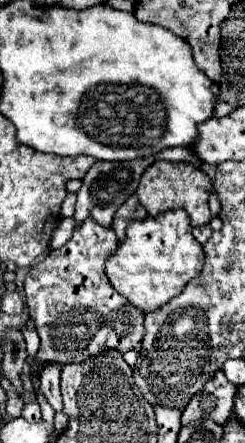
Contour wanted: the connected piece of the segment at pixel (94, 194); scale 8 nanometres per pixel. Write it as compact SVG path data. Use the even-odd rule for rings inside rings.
M177 147L177 149L165 149L157 155L151 155L151 157L145 157L145 159L133 159L133 161L119 161L119 163L107 163L107 161L97 161L83 177L83 187L77 191L77 205L75 205L75 223L81 225L81 221L87 221L87 219L93 219L97 221L99 225L105 225L105 227L111 227L113 223L113 215L115 211L135 193L137 185L139 185L139 179L143 175L143 171L157 159L167 159L167 161L183 161L183 163L201 163L199 157L195 157L193 149L185 147Z

